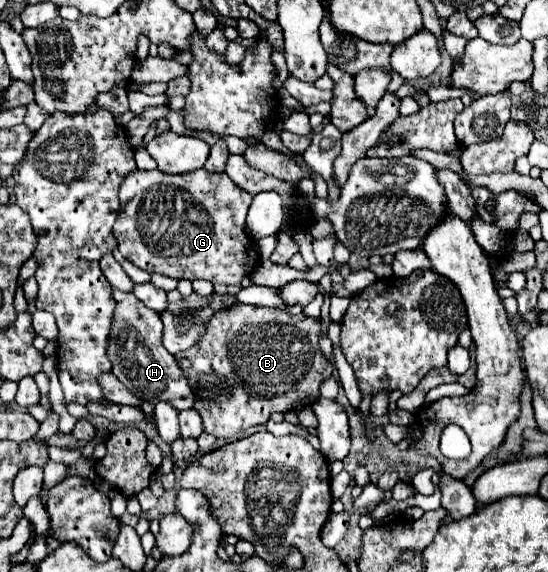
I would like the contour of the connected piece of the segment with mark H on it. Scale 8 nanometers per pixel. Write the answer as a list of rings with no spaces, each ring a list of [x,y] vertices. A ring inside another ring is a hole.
[[[112,287],[112,299],[116,301],[116,309],[106,349],[108,359],[112,363],[112,373],[142,401],[148,403],[168,401],[176,409],[192,409],[194,407],[192,387],[188,385],[188,379],[182,373],[180,365],[176,363],[174,355],[170,355],[160,341],[162,337],[160,315],[148,309],[144,303],[140,303],[134,293],[124,293]]]

